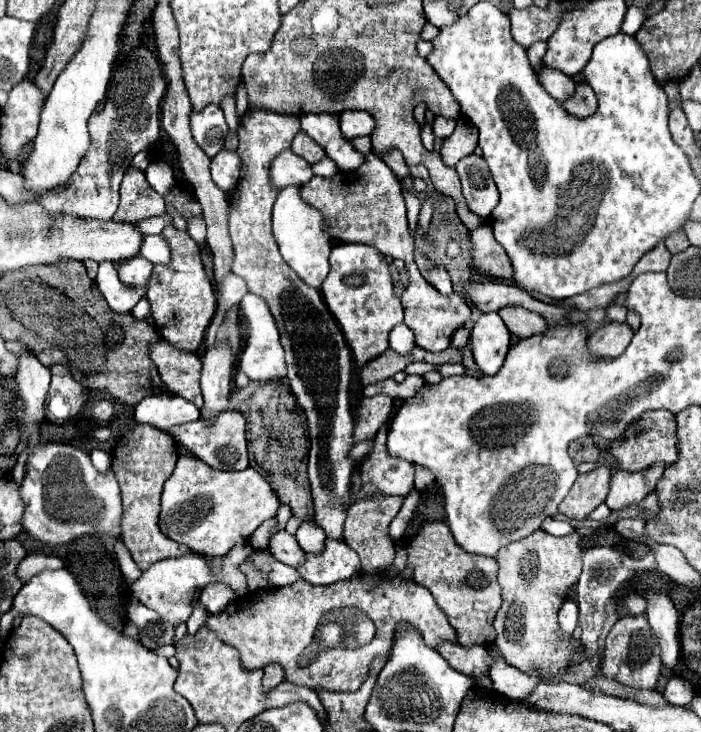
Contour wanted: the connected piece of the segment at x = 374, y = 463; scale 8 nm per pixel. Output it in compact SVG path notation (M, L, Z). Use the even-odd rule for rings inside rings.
M386 424L374 438L370 454L356 464L352 480L352 502L370 494L400 494L406 496L414 486L414 464L392 458L386 452Z

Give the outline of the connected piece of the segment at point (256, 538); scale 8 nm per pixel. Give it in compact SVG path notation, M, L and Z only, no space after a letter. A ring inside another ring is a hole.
M270 520L270 522L264 522L260 528L256 528L256 532L250 536L250 544L252 544L254 548L264 548L264 546L268 544L268 536L270 536L270 530L272 530L274 524L276 524L276 522Z

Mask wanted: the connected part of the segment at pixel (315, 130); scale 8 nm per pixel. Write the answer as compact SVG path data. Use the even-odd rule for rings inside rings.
M304 114L300 116L302 132L306 132L330 160L336 162L340 172L352 172L362 162L364 156L354 150L354 146L340 134L338 118L332 114Z

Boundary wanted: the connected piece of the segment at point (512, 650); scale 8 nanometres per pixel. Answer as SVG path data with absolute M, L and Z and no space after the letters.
M544 530L532 532L520 542L504 546L498 556L498 582L502 586L502 608L496 614L494 628L498 638L494 642L496 656L524 674L538 672L542 678L562 678L580 660L586 658L582 640L562 634L558 626L558 610L564 596L576 584L582 570L582 548L578 532L566 536L552 536Z

